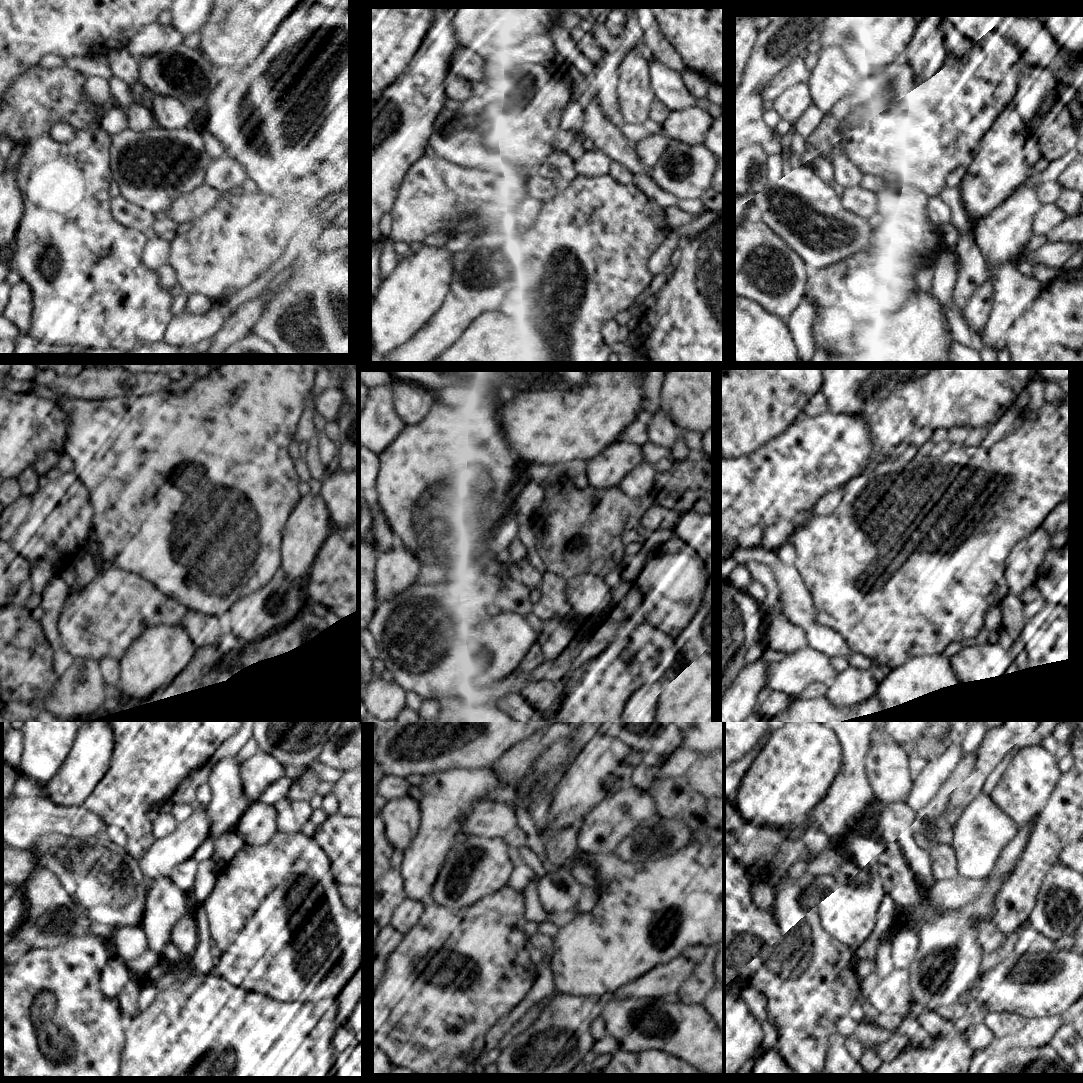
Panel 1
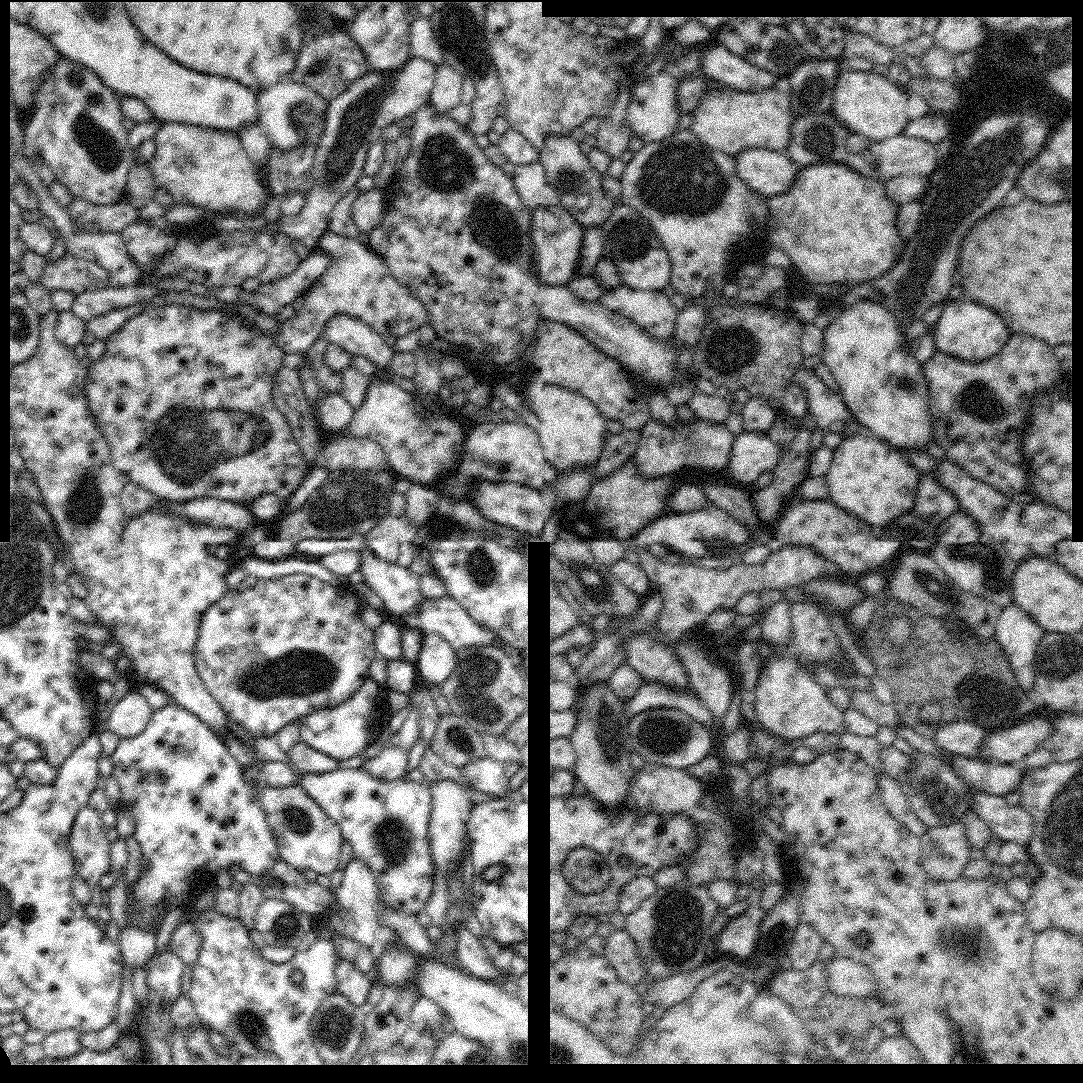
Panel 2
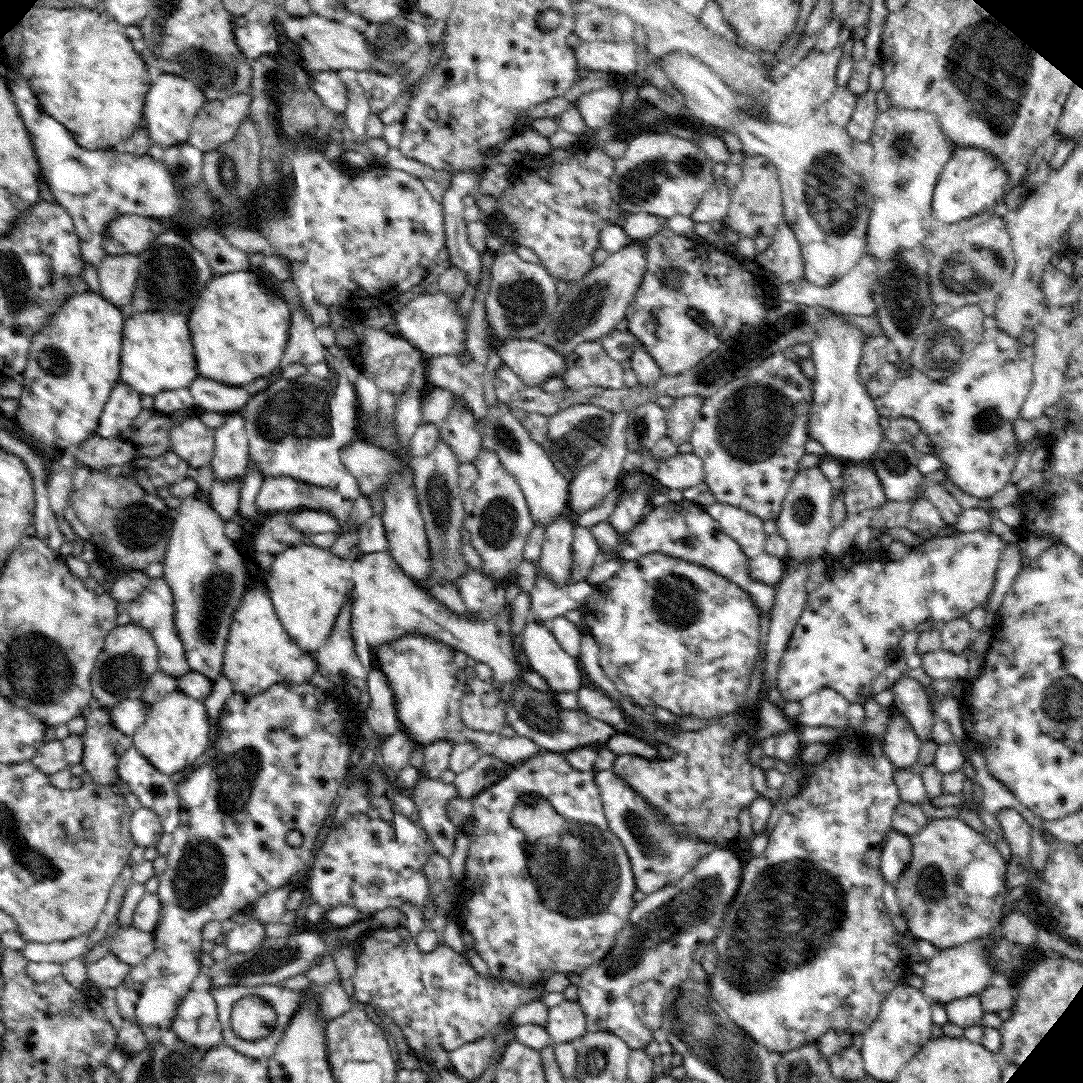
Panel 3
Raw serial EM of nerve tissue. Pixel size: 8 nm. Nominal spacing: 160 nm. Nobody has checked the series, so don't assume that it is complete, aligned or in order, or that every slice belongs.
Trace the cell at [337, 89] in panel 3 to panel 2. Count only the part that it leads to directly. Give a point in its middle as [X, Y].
[962, 739]

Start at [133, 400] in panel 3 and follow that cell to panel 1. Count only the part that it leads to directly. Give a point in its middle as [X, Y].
[607, 470]

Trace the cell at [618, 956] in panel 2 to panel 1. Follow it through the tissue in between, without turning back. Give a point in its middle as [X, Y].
[189, 207]

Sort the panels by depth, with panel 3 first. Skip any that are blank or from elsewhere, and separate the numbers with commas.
3, 2, 1

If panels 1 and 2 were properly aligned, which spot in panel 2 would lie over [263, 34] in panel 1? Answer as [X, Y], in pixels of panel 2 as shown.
[799, 1051]

